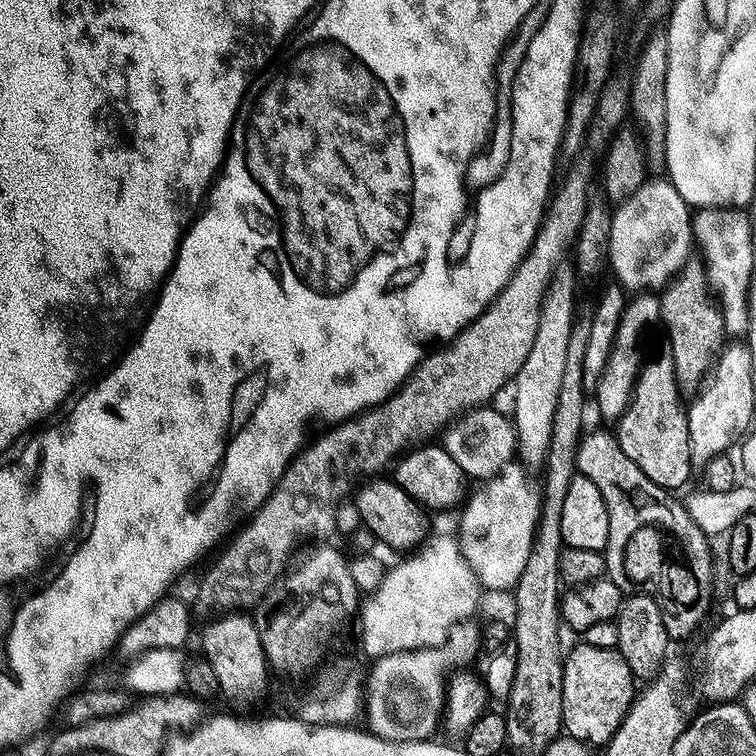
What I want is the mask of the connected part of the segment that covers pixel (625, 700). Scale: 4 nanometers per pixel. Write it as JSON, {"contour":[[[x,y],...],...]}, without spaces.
{"contour":[[[583,642],[564,657],[562,678],[563,731],[587,746],[607,745],[628,713],[628,707],[638,691],[626,658],[615,648],[590,646]]]}

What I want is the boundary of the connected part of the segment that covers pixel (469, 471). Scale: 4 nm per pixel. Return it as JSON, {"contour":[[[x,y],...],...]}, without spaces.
{"contour":[[[481,406],[469,409],[458,416],[443,431],[443,448],[454,458],[466,477],[485,482],[497,475],[504,466],[513,461],[518,445],[516,429],[511,419],[493,406]]]}

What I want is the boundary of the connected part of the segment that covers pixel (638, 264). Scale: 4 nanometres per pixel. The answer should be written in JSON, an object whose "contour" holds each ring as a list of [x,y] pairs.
{"contour":[[[649,178],[612,213],[608,261],[610,272],[625,289],[660,290],[680,273],[694,252],[693,213],[667,178]]]}

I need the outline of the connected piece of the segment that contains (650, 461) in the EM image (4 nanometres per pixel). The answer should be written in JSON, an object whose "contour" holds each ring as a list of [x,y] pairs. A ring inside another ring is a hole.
{"contour":[[[661,346],[653,356],[651,353],[645,359],[636,379],[636,389],[632,391],[626,410],[615,425],[614,435],[620,443],[622,454],[626,454],[626,458],[630,458],[630,462],[634,462],[634,466],[650,478],[650,482],[677,490],[694,475],[686,400],[674,374],[671,348]]]}

